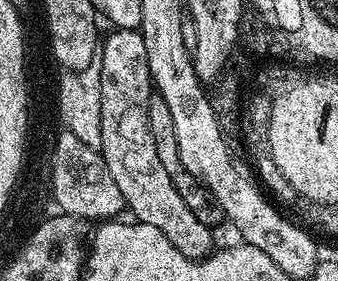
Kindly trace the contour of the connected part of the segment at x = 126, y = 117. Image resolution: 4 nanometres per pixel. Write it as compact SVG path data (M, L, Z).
M115 29L104 36L97 57L99 86L101 87L101 152L109 175L121 190L123 204L131 209L135 221L157 227L177 251L196 259L212 252L212 230L185 207L185 199L177 195L173 179L165 171L157 155L157 143L149 131L147 105L153 96L149 59L145 55L145 39L133 29Z

